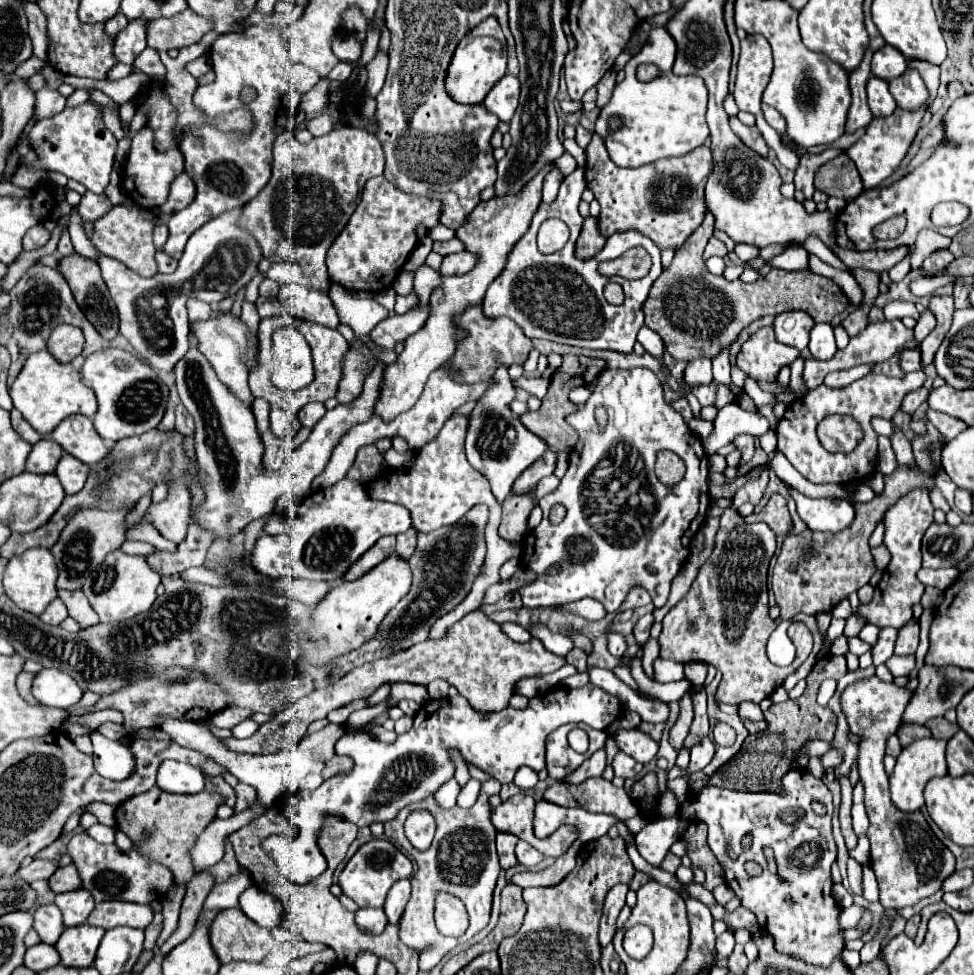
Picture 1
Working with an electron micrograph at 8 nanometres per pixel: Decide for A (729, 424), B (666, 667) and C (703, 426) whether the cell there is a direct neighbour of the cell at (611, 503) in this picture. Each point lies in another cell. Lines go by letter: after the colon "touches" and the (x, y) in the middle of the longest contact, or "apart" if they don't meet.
A: touches (704, 448)
B: apart
C: touches (694, 432)

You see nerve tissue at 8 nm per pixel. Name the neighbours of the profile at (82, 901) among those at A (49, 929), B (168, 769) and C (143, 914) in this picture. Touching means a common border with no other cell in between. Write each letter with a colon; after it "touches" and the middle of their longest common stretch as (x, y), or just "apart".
A: touches (60, 913)
B: apart
C: touches (90, 912)

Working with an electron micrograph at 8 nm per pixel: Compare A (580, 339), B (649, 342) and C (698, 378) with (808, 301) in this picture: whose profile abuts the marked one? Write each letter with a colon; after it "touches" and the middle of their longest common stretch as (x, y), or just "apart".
A: touches (647, 296)
B: touches (658, 335)
C: touches (700, 357)

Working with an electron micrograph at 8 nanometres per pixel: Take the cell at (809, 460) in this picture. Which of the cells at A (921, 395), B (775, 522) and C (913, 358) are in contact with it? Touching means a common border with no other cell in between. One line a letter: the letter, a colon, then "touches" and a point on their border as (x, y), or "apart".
A: touches (907, 393)
B: apart
C: touches (913, 371)

